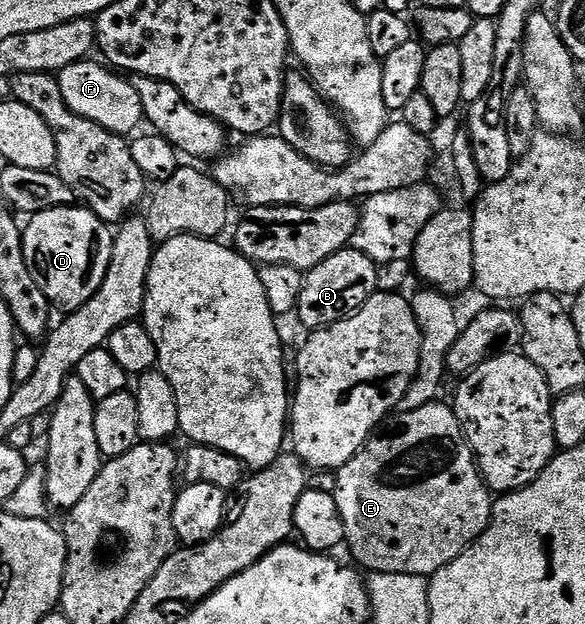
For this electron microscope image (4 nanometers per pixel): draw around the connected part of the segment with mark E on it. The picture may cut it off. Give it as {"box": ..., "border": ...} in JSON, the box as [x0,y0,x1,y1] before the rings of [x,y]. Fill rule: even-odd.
{"box":[333,401,492,575],"border":[[[442,401],[387,418],[352,461],[338,468],[336,474],[338,484],[333,497],[336,505],[340,505],[340,517],[344,517],[346,543],[358,558],[357,566],[367,567],[370,573],[435,575],[441,567],[460,557],[466,547],[471,547],[490,524],[492,492],[482,480],[474,450],[466,441],[453,406],[445,407]]]}

